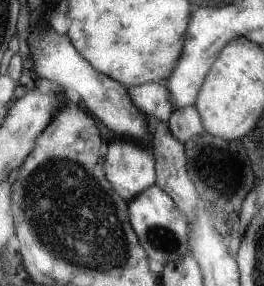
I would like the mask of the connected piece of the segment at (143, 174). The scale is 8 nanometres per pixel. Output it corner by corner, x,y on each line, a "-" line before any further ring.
110,141
105,156
105,177
126,202
131,201
135,194
156,182
154,154
132,142

